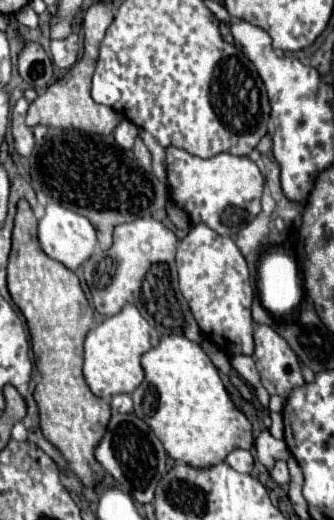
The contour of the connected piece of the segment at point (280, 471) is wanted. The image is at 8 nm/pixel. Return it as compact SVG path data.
M276 460L276 464L274 464L274 468L270 470L270 476L272 476L272 480L276 482L276 484L288 484L288 466L286 466L286 462L284 460Z

